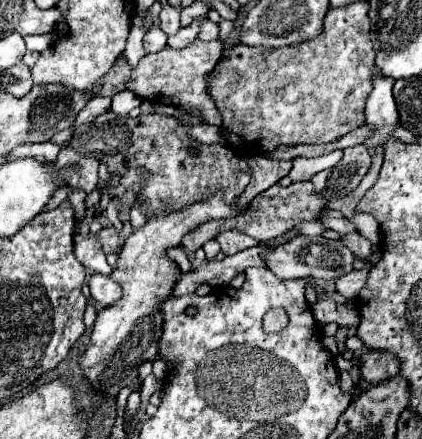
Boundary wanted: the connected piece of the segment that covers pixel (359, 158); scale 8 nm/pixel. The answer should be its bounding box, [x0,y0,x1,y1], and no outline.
[311,144,371,200]

